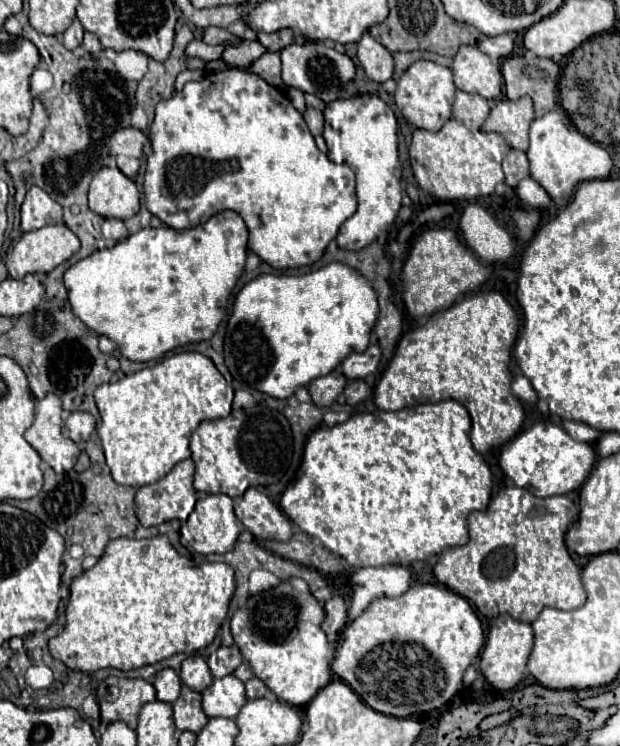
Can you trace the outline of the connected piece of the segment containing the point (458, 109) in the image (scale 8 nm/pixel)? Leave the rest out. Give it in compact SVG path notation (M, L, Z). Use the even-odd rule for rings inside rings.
M456 91L456 101L452 105L452 117L466 125L468 129L480 129L490 113L490 101L480 95L470 95Z

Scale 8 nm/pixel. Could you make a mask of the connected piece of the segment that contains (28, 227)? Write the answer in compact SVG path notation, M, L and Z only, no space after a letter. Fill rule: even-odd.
M32 187L20 209L22 231L34 231L44 225L62 223L62 207L40 187Z

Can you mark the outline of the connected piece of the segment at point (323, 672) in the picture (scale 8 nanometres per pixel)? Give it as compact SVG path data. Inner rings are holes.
M290 579L278 587L250 595L248 603L232 615L234 641L250 665L254 675L294 707L310 703L310 699L330 683L330 661L334 653L320 629L324 621L324 607L310 595L306 581Z

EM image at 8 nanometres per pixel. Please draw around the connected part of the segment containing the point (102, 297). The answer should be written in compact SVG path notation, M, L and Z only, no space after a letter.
M222 211L204 225L176 231L170 227L146 227L110 249L94 251L86 259L70 265L64 273L64 287L74 315L98 335L112 339L130 361L152 361L178 345L210 339L228 309L228 297L242 275L248 253L248 229L234 211Z

